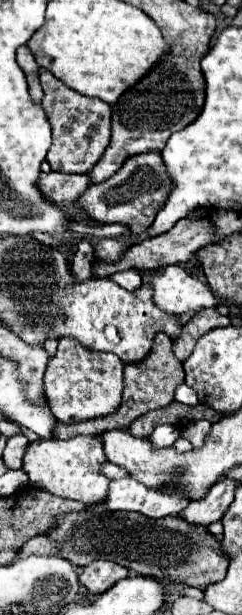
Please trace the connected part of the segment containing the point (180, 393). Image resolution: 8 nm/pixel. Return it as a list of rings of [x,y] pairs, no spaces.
[[[179,384],[175,390],[175,400],[183,402],[183,404],[197,404],[197,394],[187,384]]]

